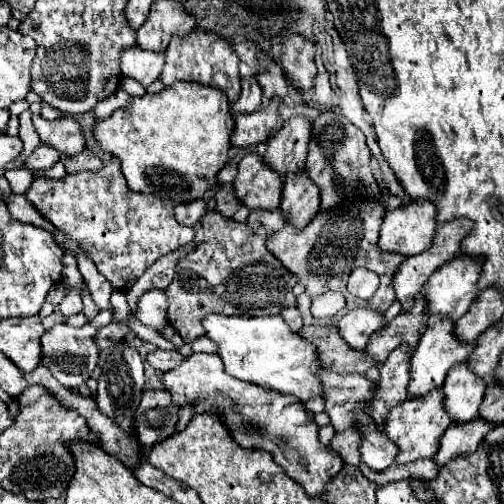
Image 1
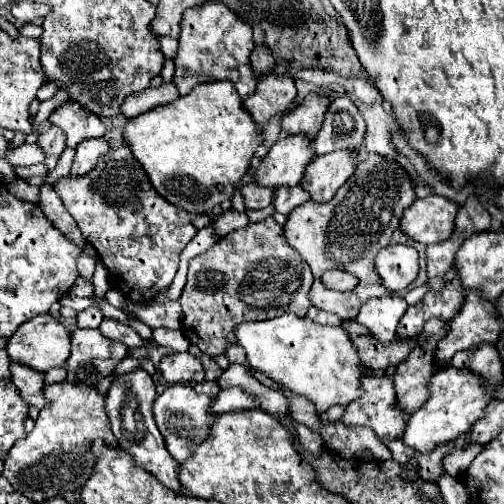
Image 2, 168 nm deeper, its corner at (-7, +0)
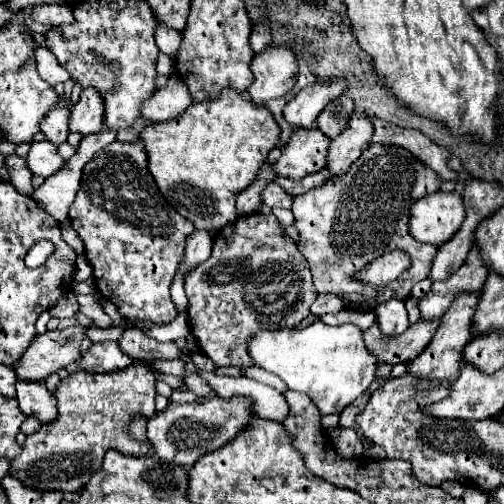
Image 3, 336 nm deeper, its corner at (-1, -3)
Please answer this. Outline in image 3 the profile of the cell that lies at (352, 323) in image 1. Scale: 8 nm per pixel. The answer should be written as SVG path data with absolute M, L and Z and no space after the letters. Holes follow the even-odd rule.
M388 300L386 304L378 304L378 308L374 308L374 314L376 322L380 324L380 330L386 336L402 334L410 326L402 300Z

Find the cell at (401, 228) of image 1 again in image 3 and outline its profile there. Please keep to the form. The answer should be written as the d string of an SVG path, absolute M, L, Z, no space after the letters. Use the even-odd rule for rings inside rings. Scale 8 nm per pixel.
M458 192L428 194L410 210L410 236L434 246L450 240L464 222L464 206Z

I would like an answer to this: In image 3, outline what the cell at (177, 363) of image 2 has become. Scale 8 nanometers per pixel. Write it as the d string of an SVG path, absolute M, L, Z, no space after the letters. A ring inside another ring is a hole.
M190 374L190 376L186 376L184 378L184 384L186 384L186 388L190 390L190 392L194 392L196 396L200 396L200 398L206 398L208 394L210 394L210 384L200 376L200 374Z

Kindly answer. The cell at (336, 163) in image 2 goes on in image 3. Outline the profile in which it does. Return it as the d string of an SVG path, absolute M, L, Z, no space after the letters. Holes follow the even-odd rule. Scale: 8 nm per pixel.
M354 112L350 116L346 130L338 138L334 138L328 148L326 170L332 178L338 178L348 172L350 164L362 154L362 148L368 146L372 132L372 122L364 112Z

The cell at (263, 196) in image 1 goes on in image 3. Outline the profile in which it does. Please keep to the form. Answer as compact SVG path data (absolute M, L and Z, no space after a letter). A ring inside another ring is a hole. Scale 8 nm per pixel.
M296 128L290 140L280 148L282 156L272 164L272 170L278 176L290 180L302 180L308 174L314 174L326 166L330 140L314 128Z

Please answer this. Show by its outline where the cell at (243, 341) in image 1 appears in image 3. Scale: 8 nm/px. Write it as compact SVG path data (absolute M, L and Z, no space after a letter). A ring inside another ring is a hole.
M312 322L300 330L262 330L250 338L248 352L256 366L280 376L290 390L310 396L322 414L338 414L354 402L374 382L378 366L378 360L364 346L362 330L352 324L326 326Z

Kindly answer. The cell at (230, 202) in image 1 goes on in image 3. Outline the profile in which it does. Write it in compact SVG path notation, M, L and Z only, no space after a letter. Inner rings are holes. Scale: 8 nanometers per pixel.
M268 182L264 190L260 192L260 198L262 198L262 204L268 208L274 208L274 206L290 208L292 206L292 198L276 182Z

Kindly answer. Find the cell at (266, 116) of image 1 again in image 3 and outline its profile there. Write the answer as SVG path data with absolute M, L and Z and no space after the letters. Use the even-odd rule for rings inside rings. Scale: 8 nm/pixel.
M266 48L252 58L254 84L248 96L254 104L264 106L268 100L286 96L296 82L296 56L288 48Z

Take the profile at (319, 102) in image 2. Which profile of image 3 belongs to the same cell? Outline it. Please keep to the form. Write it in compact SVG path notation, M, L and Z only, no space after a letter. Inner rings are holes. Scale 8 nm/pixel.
M316 82L300 90L284 108L284 118L292 126L314 126L318 114L332 102L332 98L338 98L344 90L344 82Z

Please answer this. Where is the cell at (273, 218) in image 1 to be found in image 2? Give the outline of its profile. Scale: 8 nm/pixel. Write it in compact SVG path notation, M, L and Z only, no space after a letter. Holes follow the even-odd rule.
M294 185L294 187L280 187L276 189L276 197L274 197L274 207L278 213L284 213L288 215L294 207L298 207L300 203L308 201L310 199L310 193L300 187L300 185Z

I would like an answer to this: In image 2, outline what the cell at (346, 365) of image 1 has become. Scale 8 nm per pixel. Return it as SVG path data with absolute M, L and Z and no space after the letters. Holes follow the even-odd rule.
M346 321L342 323L342 327L350 333L368 373L374 369L388 369L392 365L402 363L416 347L418 341L418 337L412 337L412 339L402 339L392 343L380 343L370 335L370 331L364 325L358 325L356 321Z

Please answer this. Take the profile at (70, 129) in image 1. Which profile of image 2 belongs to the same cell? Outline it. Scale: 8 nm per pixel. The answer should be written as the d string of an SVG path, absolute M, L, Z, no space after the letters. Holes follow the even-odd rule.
M74 101L58 107L50 115L50 121L52 125L56 123L64 131L68 147L76 147L84 139L102 137L106 131L100 117L96 117L94 113L88 113L88 109L84 109L80 103L74 103Z

